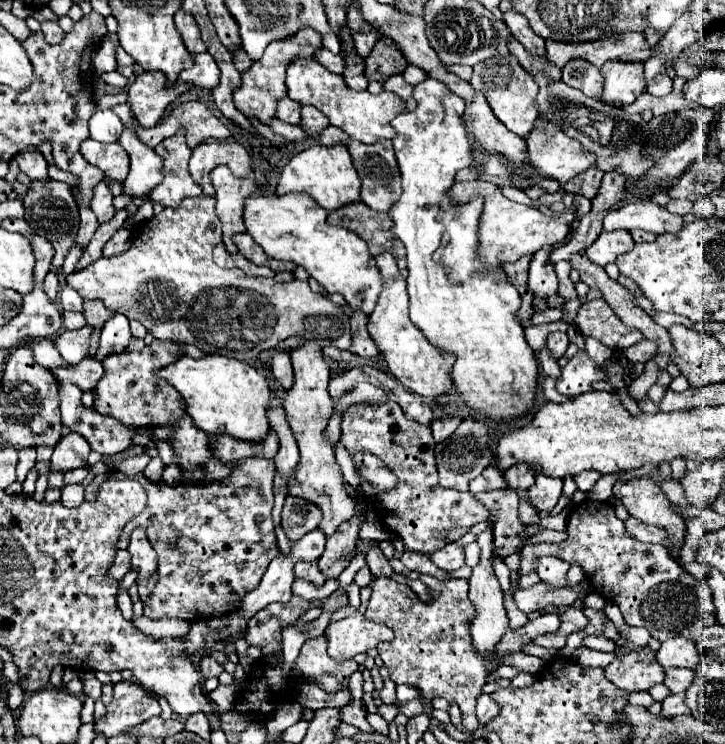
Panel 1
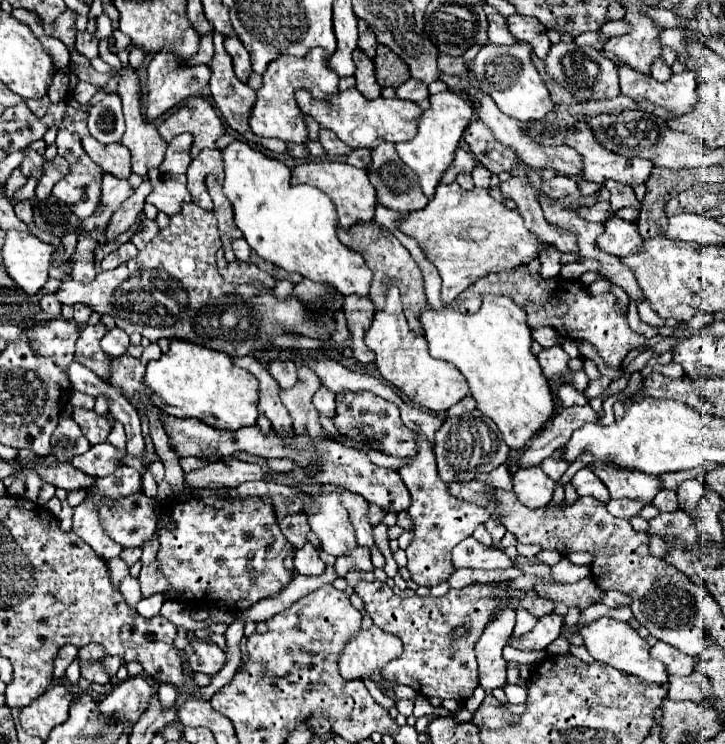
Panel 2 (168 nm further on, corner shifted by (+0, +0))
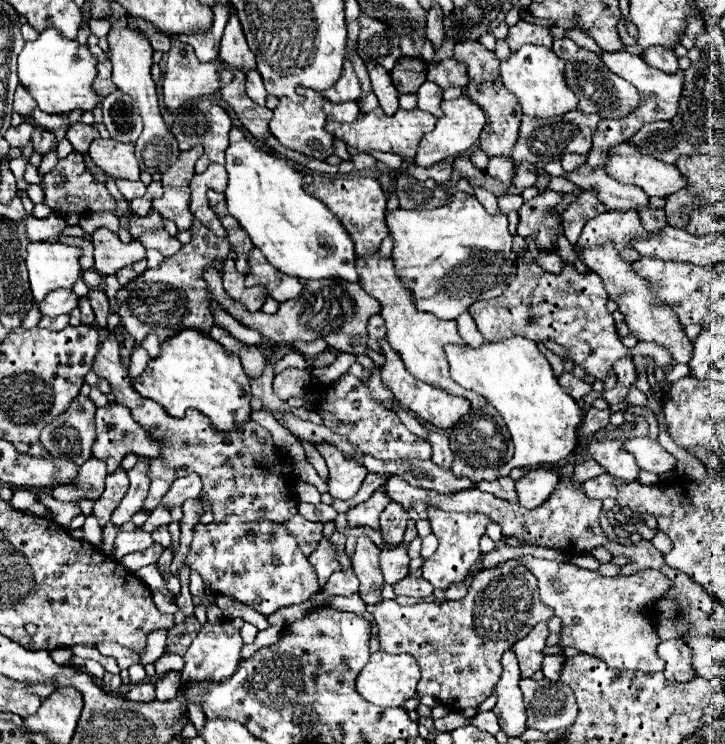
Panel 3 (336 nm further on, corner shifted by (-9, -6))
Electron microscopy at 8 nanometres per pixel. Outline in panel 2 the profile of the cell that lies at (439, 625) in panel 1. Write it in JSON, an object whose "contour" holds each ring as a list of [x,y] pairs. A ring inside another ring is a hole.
{"contour":[[[359,582],[355,586],[355,594],[363,600],[367,614],[371,616],[373,624],[379,626],[383,632],[395,634],[403,642],[403,656],[389,662],[383,670],[383,678],[389,682],[411,686],[417,694],[431,698],[437,696],[441,700],[463,700],[473,694],[479,686],[477,680],[477,664],[475,664],[475,642],[479,634],[483,634],[485,618],[491,614],[491,598],[503,598],[507,606],[513,610],[525,608],[531,614],[551,614],[555,604],[547,598],[539,598],[533,590],[509,594],[497,584],[469,584],[459,590],[449,590],[445,596],[399,596],[387,584],[375,582]]]}

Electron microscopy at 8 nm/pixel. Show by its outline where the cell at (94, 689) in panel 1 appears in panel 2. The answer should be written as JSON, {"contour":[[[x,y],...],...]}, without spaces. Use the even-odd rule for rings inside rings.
{"contour":[[[91,662],[91,664],[83,666],[81,668],[81,676],[85,676],[87,680],[93,680],[97,684],[109,682],[109,674],[107,674],[107,670],[105,670],[105,666],[101,662]]]}

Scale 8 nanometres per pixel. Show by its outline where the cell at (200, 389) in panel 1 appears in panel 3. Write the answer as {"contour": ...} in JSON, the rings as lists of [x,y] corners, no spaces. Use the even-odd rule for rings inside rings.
{"contour":[[[184,330],[172,340],[164,340],[162,354],[150,362],[152,374],[144,372],[134,380],[134,390],[158,402],[170,416],[182,418],[188,408],[194,408],[210,418],[212,428],[230,432],[250,420],[250,378],[246,376],[240,360],[228,356],[224,348],[210,336]]]}

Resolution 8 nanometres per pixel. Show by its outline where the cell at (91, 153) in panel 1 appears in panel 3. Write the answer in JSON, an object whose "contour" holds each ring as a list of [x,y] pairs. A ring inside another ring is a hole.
{"contour":[[[96,138],[88,150],[90,158],[112,178],[126,178],[126,180],[140,180],[138,160],[134,156],[134,146]]]}

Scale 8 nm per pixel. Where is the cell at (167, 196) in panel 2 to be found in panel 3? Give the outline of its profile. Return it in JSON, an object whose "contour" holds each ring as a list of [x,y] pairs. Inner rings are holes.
{"contour":[[[194,146],[186,152],[180,152],[174,166],[170,166],[162,174],[162,186],[164,196],[154,200],[152,208],[172,220],[178,230],[188,230],[192,224],[192,212],[190,212],[190,180],[194,176],[194,164],[202,156],[202,148]]]}

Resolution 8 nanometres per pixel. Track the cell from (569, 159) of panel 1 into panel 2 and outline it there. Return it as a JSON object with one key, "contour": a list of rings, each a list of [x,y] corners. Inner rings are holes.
{"contour":[[[577,122],[569,132],[567,132],[567,146],[575,148],[581,156],[583,156],[583,178],[589,180],[589,182],[597,182],[597,184],[603,184],[607,180],[617,180],[621,184],[627,184],[631,188],[639,186],[639,184],[645,184],[647,178],[651,176],[651,170],[653,170],[653,164],[649,160],[643,160],[643,158],[625,158],[625,156],[619,156],[611,150],[605,150],[593,130],[585,124],[585,122]]]}

